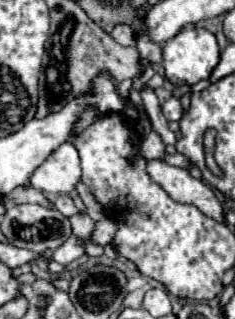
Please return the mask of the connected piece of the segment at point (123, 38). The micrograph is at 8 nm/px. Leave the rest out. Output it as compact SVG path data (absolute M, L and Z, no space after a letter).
M127 24L115 26L115 28L111 30L111 38L113 38L115 42L119 42L121 46L135 46L135 44L137 44L137 34L135 34L135 30L133 30L131 26L127 26Z

